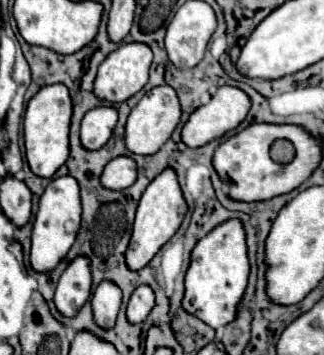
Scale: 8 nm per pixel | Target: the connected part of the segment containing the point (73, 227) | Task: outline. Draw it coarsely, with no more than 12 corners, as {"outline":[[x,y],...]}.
{"outline":[[73,176],[45,188],[31,266],[51,272],[73,246],[81,192]]}

